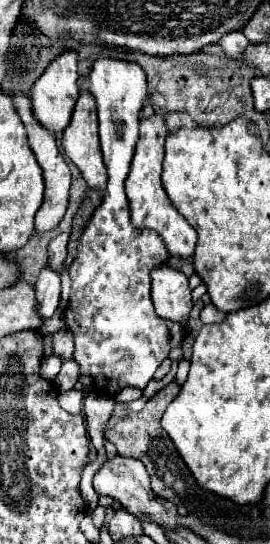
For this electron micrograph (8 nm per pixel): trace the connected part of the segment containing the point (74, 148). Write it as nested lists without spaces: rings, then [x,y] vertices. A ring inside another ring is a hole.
[[[82,91],[78,97],[72,121],[62,133],[62,147],[84,175],[88,187],[104,189],[108,177],[98,141],[98,115],[94,97],[88,91]]]

